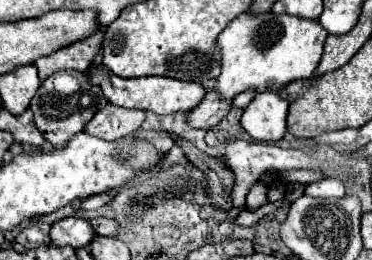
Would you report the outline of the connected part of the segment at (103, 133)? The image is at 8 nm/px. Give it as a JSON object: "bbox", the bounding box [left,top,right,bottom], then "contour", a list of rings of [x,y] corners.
{"bbox":[84,103,146,141],"contour":[[[108,103],[102,111],[98,111],[98,115],[94,115],[94,119],[84,127],[84,131],[100,139],[114,141],[138,131],[144,119],[146,119],[144,111],[128,111]]]}

